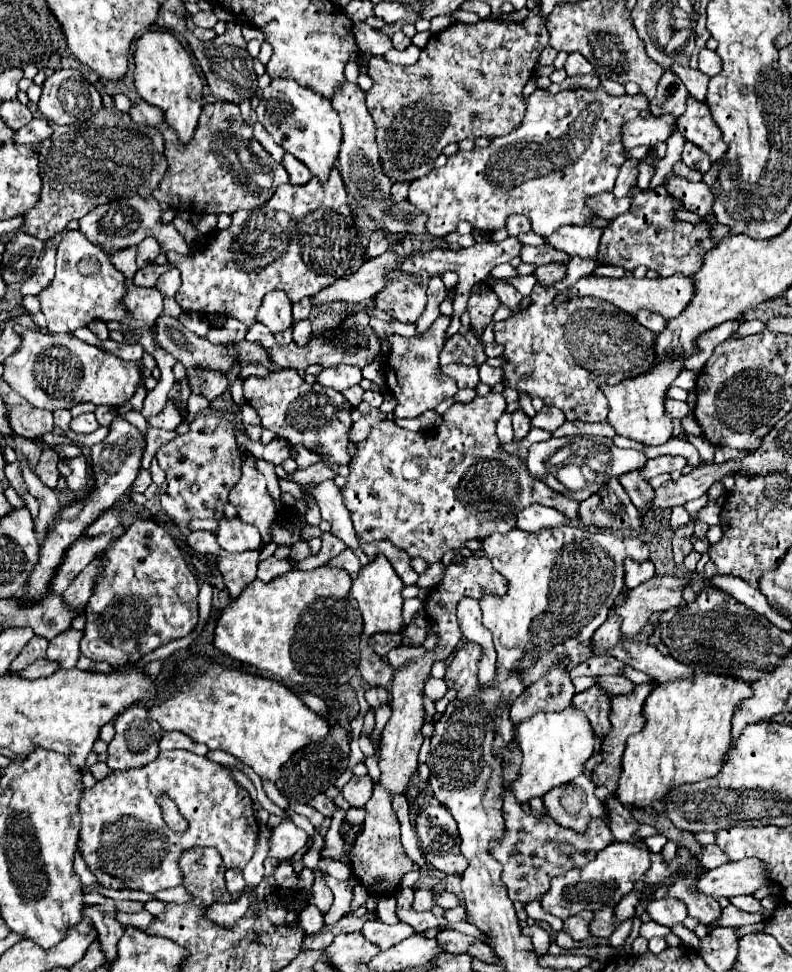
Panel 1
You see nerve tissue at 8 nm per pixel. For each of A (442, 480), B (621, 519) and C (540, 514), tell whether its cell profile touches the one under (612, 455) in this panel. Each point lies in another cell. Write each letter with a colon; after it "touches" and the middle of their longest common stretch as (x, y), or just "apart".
A: touches (548, 486)
B: touches (599, 488)
C: apart

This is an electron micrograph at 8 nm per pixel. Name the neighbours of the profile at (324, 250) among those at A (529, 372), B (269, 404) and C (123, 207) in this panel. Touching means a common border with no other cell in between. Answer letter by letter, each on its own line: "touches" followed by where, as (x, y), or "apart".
A: apart
B: apart
C: touches (189, 254)

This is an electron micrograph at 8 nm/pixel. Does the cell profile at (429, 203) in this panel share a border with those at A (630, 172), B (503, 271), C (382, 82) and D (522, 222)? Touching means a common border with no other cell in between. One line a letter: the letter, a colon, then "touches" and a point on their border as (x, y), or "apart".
A: touches (617, 174)
B: apart
C: touches (517, 126)
D: touches (520, 214)

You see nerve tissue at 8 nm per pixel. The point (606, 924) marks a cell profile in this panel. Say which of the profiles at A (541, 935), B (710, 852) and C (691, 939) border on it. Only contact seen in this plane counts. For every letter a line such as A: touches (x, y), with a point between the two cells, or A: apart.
A: apart
B: apart
C: apart

